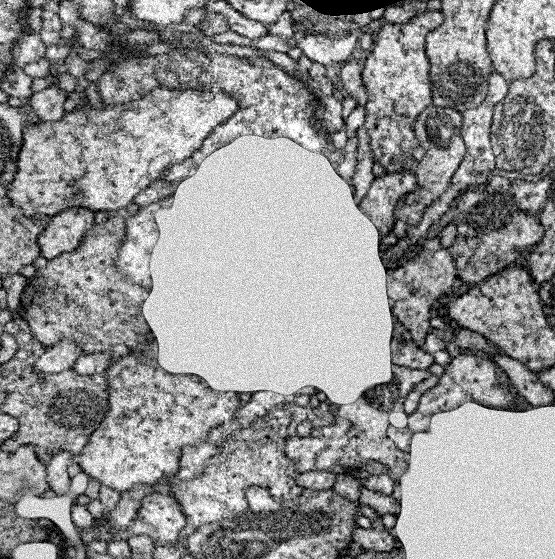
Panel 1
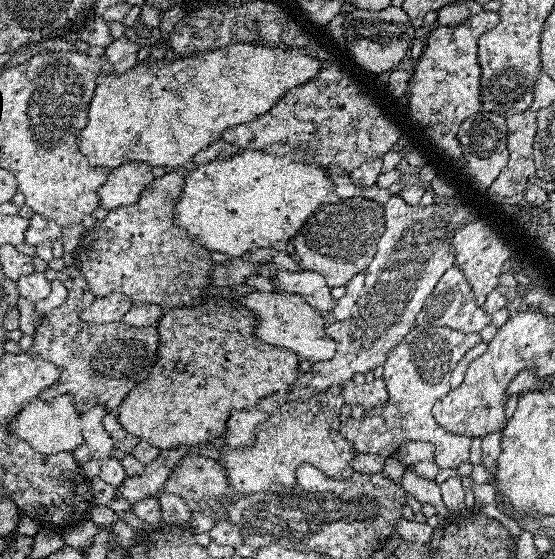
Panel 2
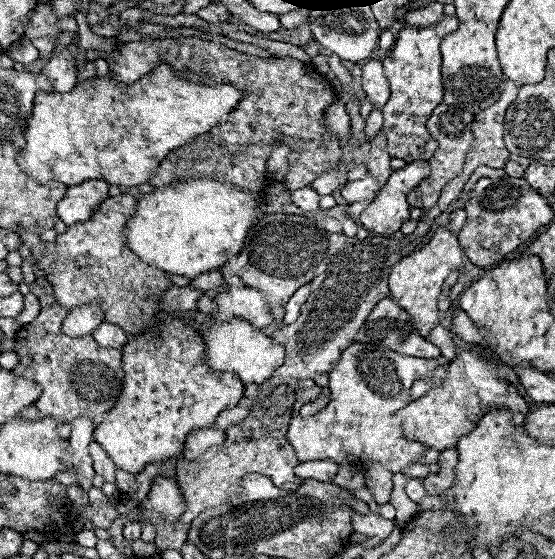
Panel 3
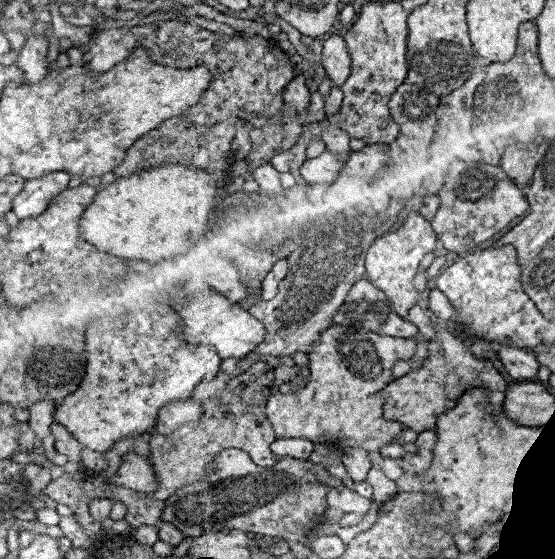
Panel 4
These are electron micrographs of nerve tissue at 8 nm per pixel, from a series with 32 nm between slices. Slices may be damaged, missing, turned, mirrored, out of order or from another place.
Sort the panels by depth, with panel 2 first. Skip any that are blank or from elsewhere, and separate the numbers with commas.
2, 1, 3, 4

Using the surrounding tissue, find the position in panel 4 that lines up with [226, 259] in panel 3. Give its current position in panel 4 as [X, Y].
[189, 243]

